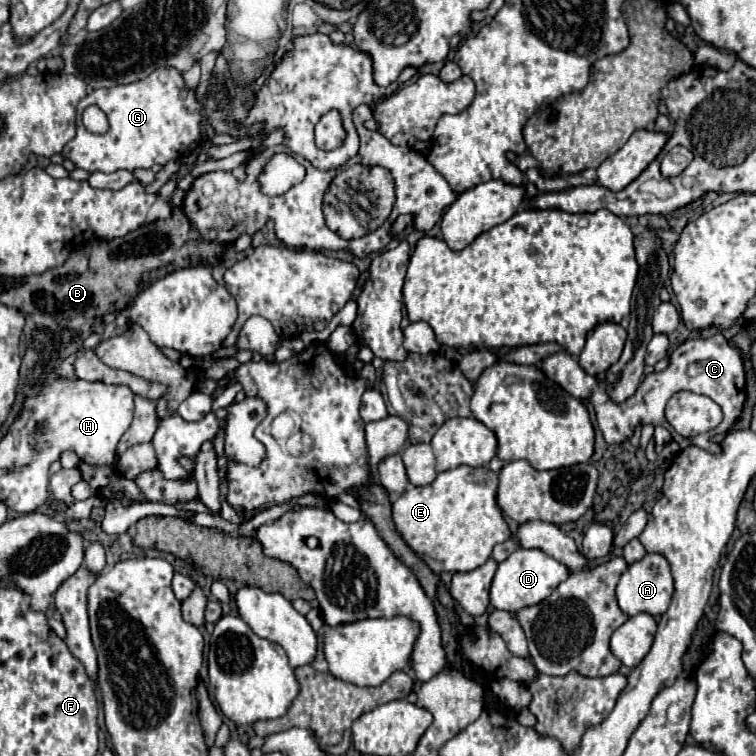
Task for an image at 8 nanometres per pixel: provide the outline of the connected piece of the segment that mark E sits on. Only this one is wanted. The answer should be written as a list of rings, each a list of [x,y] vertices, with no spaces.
[[[459,466],[441,472],[427,486],[413,486],[403,492],[393,504],[395,530],[403,542],[427,562],[427,566],[441,574],[445,572],[471,572],[483,566],[493,546],[511,538],[511,530],[503,520],[501,508],[497,506],[497,474],[483,468]]]

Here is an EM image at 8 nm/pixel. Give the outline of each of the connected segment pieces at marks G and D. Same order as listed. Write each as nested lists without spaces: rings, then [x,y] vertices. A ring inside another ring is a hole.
[[[161,68],[141,82],[101,88],[87,94],[77,106],[77,136],[65,144],[61,156],[87,172],[151,170],[155,164],[163,166],[183,156],[189,144],[199,138],[199,122],[203,116],[205,108],[197,102],[195,92],[185,88],[183,76],[177,74],[177,70]],[[91,104],[99,106],[109,120],[105,134],[91,134],[81,122],[83,110]]]
[[[515,550],[505,562],[499,564],[493,584],[491,584],[491,606],[495,610],[517,612],[525,606],[533,606],[543,602],[563,580],[569,578],[569,568],[559,560],[547,556],[541,550]]]

